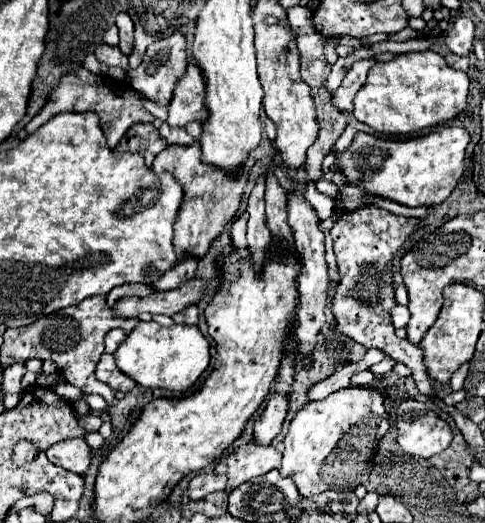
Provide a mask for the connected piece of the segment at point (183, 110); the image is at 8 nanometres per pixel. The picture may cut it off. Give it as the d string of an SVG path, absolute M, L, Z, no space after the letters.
M190 63L184 77L178 81L174 89L174 97L170 101L168 125L184 127L188 121L202 121L206 117L206 79L202 77L202 69L196 63Z

